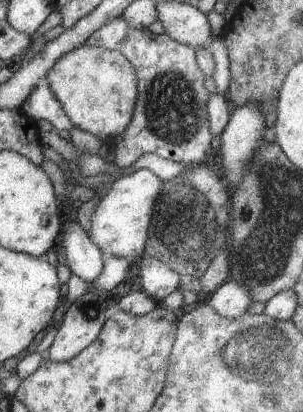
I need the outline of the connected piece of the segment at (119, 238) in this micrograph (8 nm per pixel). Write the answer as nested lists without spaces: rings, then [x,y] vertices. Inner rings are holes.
[[[140,168],[131,175],[116,179],[105,197],[100,198],[91,217],[88,237],[104,258],[117,257],[127,259],[131,263],[143,257],[153,205],[159,198],[162,183],[163,181],[150,170]]]

